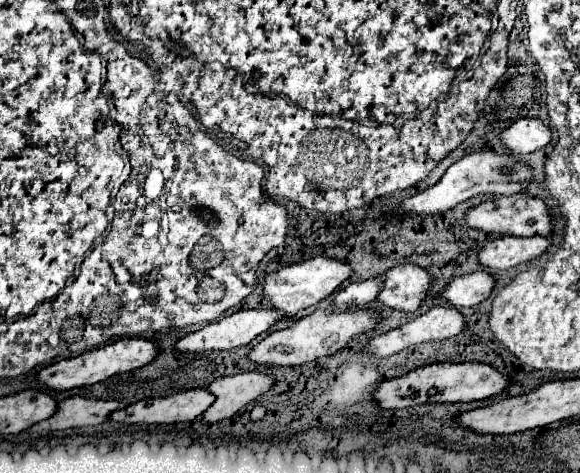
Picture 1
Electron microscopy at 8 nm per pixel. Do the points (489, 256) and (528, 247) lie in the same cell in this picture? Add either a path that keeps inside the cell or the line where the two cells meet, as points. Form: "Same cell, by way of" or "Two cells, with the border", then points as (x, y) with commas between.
Same cell, by way of (510, 253)

